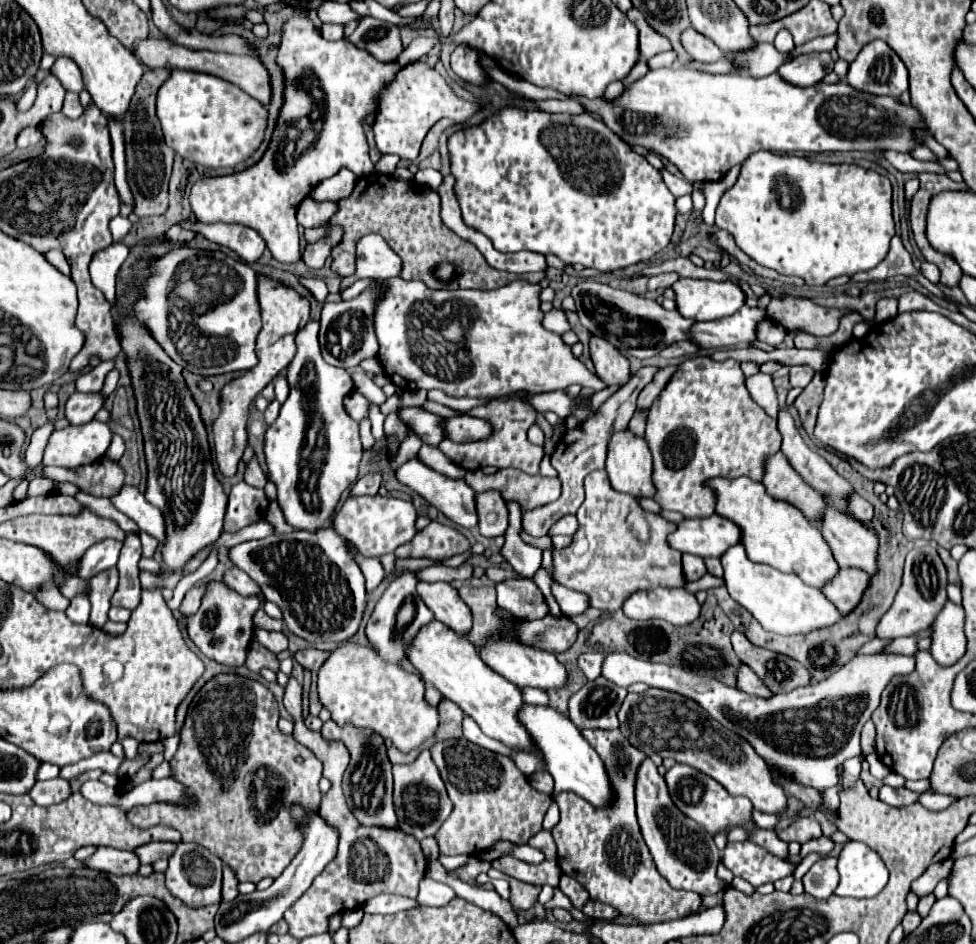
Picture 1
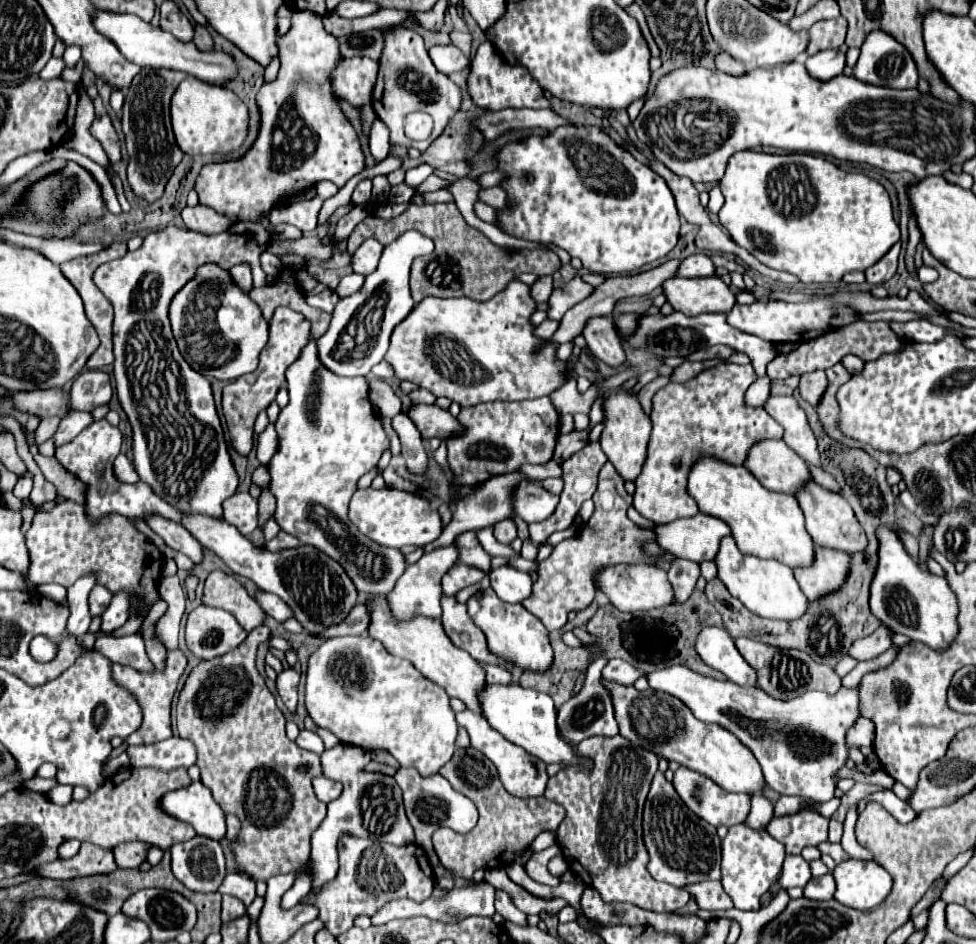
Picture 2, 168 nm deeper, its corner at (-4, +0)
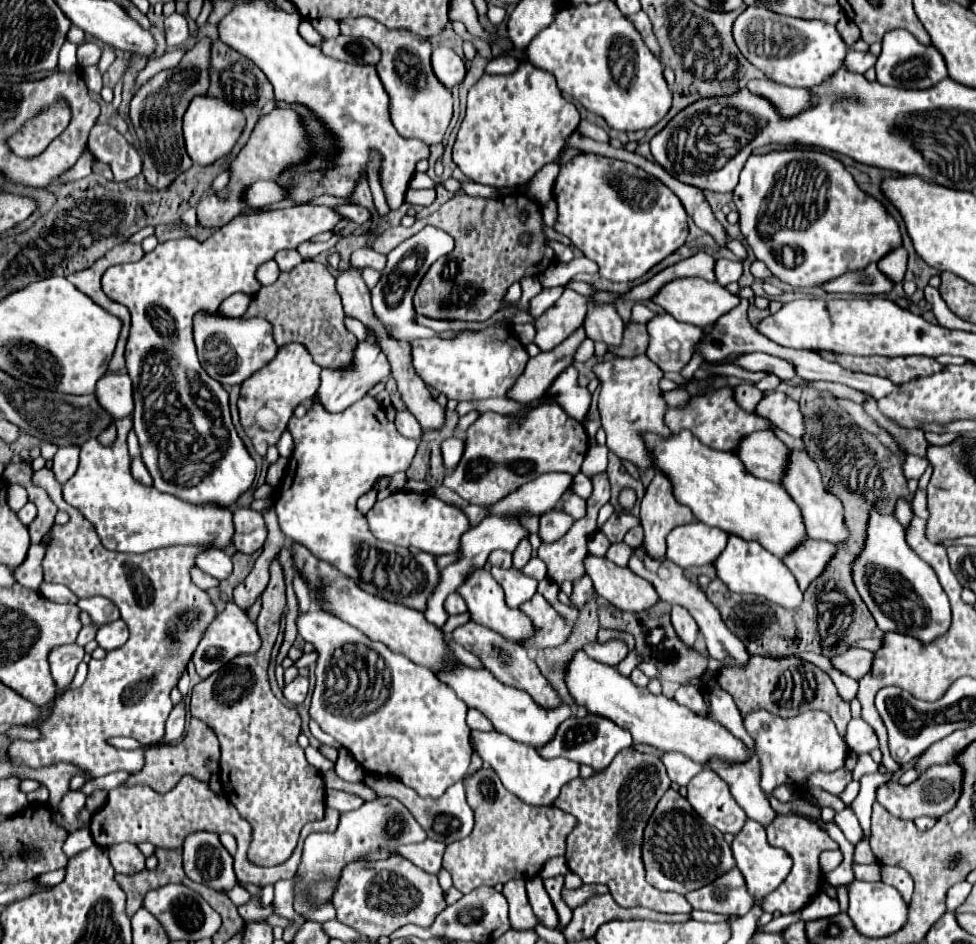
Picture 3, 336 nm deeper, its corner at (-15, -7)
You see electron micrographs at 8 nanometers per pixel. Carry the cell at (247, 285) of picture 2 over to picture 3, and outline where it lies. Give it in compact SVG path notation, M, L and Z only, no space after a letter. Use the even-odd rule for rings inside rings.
M233 293L231 297L227 297L221 307L219 307L219 313L221 315L231 315L231 317L241 317L247 309L249 309L249 303L253 301L253 295L247 295L247 293Z

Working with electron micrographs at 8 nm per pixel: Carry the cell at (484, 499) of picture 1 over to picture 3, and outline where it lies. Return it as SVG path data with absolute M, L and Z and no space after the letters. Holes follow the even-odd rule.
M525 537L517 545L517 549L513 551L513 567L515 569L521 569L529 559L531 559L531 545L529 545L529 539Z

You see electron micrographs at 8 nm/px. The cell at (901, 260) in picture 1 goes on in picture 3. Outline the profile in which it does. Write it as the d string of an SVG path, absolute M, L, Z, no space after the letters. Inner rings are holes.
M901 246L888 253L877 263L878 268L895 284L903 281L907 269L908 254Z

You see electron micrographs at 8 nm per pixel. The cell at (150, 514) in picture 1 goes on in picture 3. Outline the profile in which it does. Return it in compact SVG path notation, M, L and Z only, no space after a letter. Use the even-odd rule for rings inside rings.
M205 549L205 551L201 551L195 557L195 565L201 571L213 575L215 579L227 579L231 569L233 569L229 555L225 551L221 551L221 549Z

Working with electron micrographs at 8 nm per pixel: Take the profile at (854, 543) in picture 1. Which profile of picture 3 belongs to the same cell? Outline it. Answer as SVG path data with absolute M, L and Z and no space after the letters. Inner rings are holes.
M791 451L791 467L787 467L787 475L783 477L781 483L787 493L793 497L793 501L799 505L803 519L805 519L805 527L807 527L807 535L811 539L819 539L819 541L829 541L829 543L845 543L851 537L849 527L845 525L845 511L843 511L843 503L839 501L837 495L833 495L821 479L819 467L815 465L815 461L807 455L807 453L799 453L799 451Z

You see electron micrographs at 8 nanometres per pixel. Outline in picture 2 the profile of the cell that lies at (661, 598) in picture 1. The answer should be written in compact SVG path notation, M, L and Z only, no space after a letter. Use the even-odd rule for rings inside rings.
M626 564L626 566L608 566L596 574L598 592L604 592L618 610L622 612L638 612L638 610L652 610L664 604L672 604L672 586L668 584L666 572L658 570L650 564Z

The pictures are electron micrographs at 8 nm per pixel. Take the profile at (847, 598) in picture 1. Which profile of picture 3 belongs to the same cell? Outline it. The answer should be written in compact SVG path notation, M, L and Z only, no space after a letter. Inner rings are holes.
M809 539L807 543L803 543L803 547L799 547L799 551L793 551L791 555L787 555L783 563L791 569L799 587L805 591L827 569L837 549L839 547L833 543Z

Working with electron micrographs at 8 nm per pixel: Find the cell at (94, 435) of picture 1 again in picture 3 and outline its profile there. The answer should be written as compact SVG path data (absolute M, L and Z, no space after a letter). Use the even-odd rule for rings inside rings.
M123 417L119 419L119 433L113 445L105 447L97 439L89 439L87 443L83 443L79 467L63 487L65 501L91 521L103 547L111 551L145 553L171 545L207 545L217 549L229 547L235 535L229 511L219 511L219 507L195 507L191 503L183 503L173 495L145 487L131 477L131 458L125 443L131 427L131 417Z

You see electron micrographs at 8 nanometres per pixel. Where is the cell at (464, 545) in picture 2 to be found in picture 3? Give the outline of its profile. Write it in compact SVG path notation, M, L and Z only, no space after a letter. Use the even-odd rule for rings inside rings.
M493 551L489 555L489 563L493 567L501 567L501 569L509 569L511 567L511 553L507 551Z

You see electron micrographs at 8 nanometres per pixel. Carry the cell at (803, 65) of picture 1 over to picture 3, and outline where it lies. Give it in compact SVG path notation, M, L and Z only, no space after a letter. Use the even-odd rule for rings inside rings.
M849 51L843 67L851 73L865 73L869 67L873 67L877 61L877 57L873 57L871 53L859 53L859 51Z

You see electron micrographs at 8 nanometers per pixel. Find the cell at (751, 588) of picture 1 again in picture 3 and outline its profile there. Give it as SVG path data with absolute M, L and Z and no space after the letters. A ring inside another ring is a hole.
M729 535L727 547L715 561L717 567L717 577L733 591L733 593L747 593L747 595L757 595L765 597L767 601L783 607L783 609L797 609L799 603L803 603L803 591L797 587L797 581L793 573L787 569L787 565L771 555L767 549L763 549L755 541L743 541L737 535Z

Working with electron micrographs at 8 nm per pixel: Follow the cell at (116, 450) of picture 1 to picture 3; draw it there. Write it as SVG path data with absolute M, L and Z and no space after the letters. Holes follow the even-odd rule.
M135 457L135 459L131 461L131 475L133 475L135 481L139 481L139 483L143 483L143 485L151 485L151 483L153 483L153 479L151 479L145 463L141 461L141 457Z

